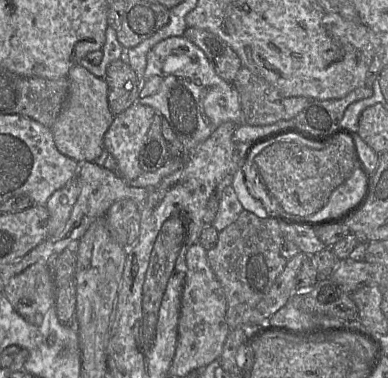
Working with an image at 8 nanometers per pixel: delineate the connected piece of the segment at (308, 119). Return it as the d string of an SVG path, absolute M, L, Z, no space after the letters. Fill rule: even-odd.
M358 87L341 99L311 100L293 119L293 126L307 134L326 135L340 127L350 104L372 95L372 87Z

